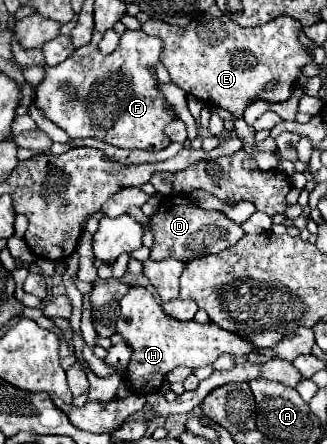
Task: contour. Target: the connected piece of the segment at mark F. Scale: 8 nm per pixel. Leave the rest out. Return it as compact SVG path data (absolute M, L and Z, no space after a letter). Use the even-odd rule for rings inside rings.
M127 29L121 35L119 47L109 55L103 55L93 45L85 45L73 51L63 63L45 67L45 79L35 91L35 105L49 121L59 125L69 139L93 137L121 149L165 149L171 139L163 129L173 117L165 111L167 101L159 89L157 77L153 75L161 51L161 39L151 37L141 29ZM63 83L77 87L77 97L63 93Z

